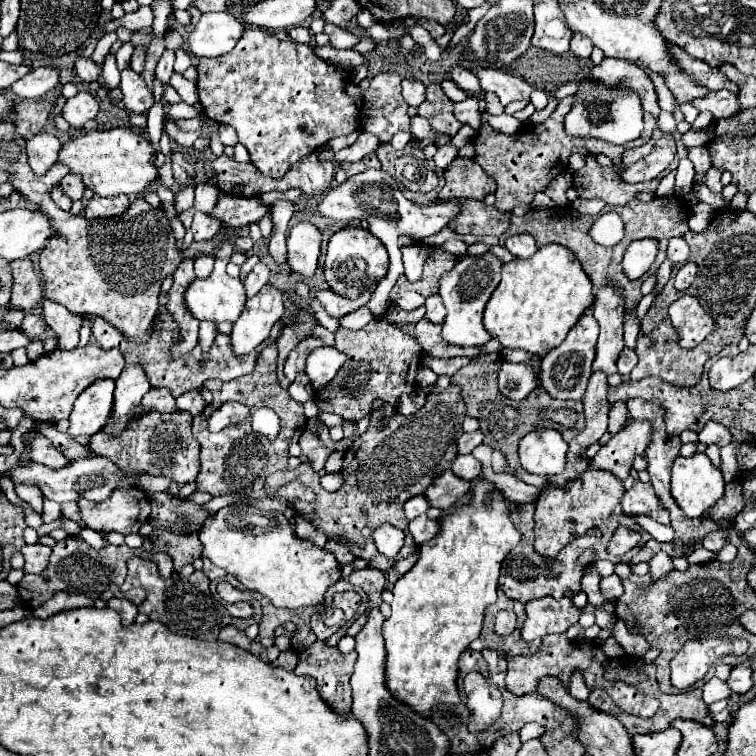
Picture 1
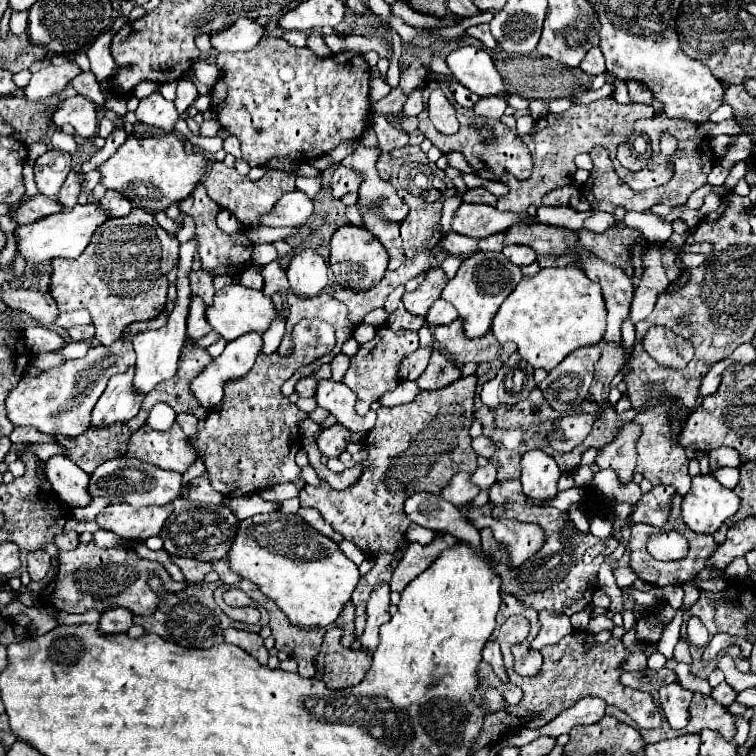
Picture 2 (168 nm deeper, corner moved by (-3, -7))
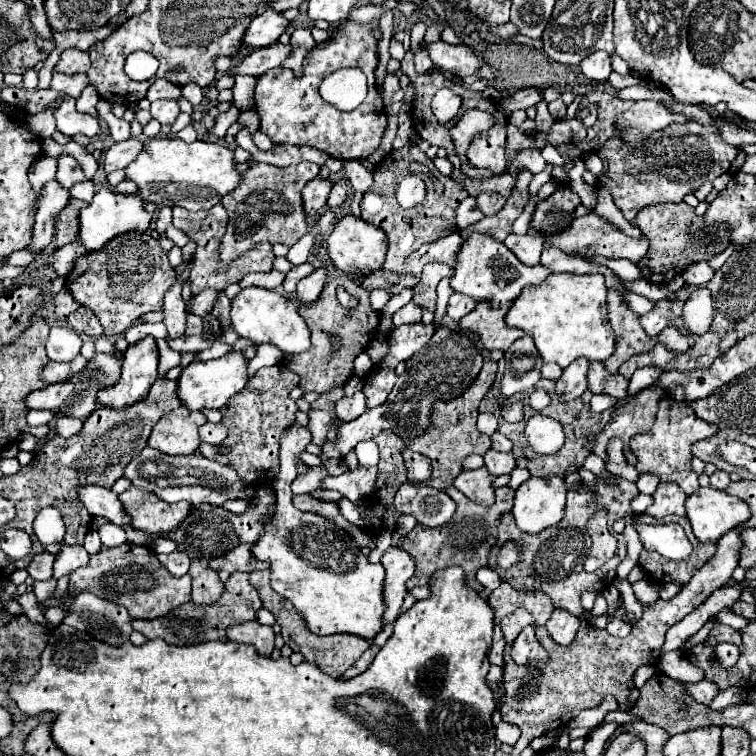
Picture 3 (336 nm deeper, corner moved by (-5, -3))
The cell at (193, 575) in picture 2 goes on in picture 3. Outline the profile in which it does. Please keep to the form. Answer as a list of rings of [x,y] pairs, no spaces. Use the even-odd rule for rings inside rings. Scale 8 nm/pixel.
[[[193,561],[189,575],[193,577],[193,603],[195,605],[211,605],[219,601],[223,593],[223,583],[219,581],[217,573],[211,567],[199,561]]]

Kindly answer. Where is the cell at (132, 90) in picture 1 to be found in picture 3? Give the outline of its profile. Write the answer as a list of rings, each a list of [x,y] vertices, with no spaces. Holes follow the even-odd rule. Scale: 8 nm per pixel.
[[[161,99],[151,103],[151,115],[153,119],[157,119],[161,125],[173,125],[177,115],[179,115],[179,103],[177,101],[169,101],[169,99]]]

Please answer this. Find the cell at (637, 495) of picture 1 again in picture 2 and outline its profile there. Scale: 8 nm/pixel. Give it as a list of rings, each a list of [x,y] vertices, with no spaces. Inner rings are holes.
[[[659,485],[653,487],[649,493],[645,493],[635,509],[631,511],[633,523],[647,523],[653,527],[663,527],[669,517],[669,505],[671,497],[675,493],[673,485]]]

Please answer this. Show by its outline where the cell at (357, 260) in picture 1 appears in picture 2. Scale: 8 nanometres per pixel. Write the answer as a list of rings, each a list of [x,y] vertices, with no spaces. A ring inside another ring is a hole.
[[[343,225],[333,233],[331,239],[331,271],[339,283],[339,287],[343,289],[351,289],[351,291],[365,291],[369,287],[375,287],[385,271],[387,271],[387,263],[389,263],[389,255],[385,251],[385,247],[363,227],[355,227],[355,225]]]

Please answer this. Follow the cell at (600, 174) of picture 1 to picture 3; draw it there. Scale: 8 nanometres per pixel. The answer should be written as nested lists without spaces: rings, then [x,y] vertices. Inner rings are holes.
[[[689,121],[683,125],[673,123],[663,131],[655,131],[635,151],[631,151],[623,139],[611,137],[597,155],[603,161],[603,171],[597,175],[597,187],[609,191],[625,219],[633,223],[637,211],[643,207],[681,203],[685,195],[695,193],[705,181],[713,181],[727,173],[733,159],[739,155],[739,147],[723,141],[717,127]]]

